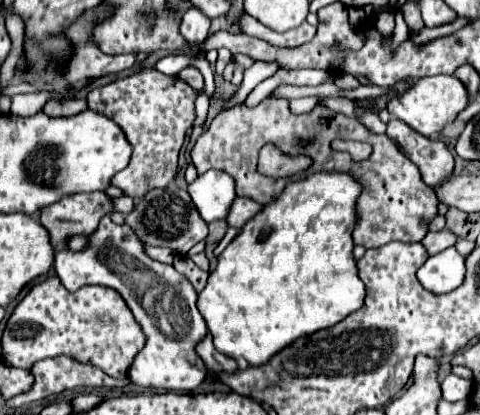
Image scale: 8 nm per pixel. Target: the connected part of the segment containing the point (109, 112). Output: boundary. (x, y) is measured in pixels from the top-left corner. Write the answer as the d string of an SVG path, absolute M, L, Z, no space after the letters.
M144 68L132 76L110 82L108 86L94 88L88 92L88 106L114 120L134 146L128 168L114 176L114 186L122 188L124 194L138 198L154 188L166 188L178 168L178 152L184 144L186 130L194 120L194 100L198 90L190 88L178 76L166 76L154 68Z

